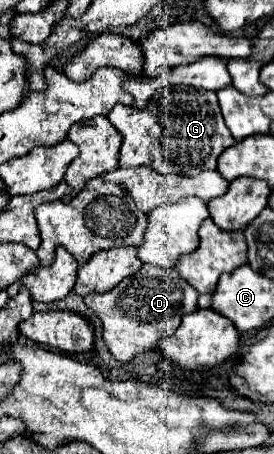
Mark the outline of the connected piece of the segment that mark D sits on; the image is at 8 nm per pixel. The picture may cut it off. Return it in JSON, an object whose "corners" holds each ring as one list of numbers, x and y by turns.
{"corners":[[143,265,133,277,123,279,115,289,99,295,85,295,85,305,101,319,103,339,107,349,117,361,129,361,135,355,157,347,157,343,171,335,185,313,197,311,195,289,175,273,175,269,159,269,155,265]]}

